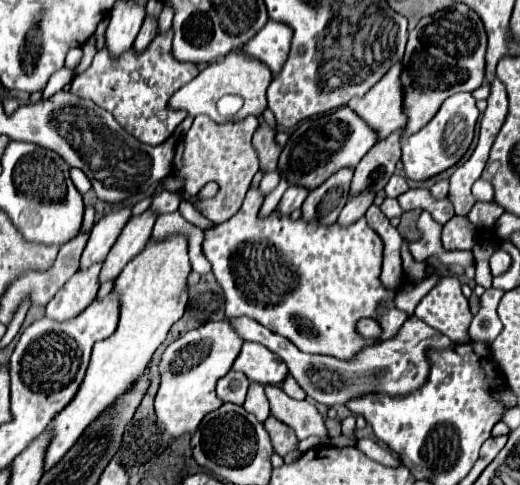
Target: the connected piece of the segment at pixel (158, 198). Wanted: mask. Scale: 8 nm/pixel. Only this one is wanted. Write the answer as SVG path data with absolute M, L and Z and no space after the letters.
M158 187L150 209L158 209L160 213L172 213L172 211L178 211L180 201L182 201L182 197L178 193L170 193L170 191L164 191Z

